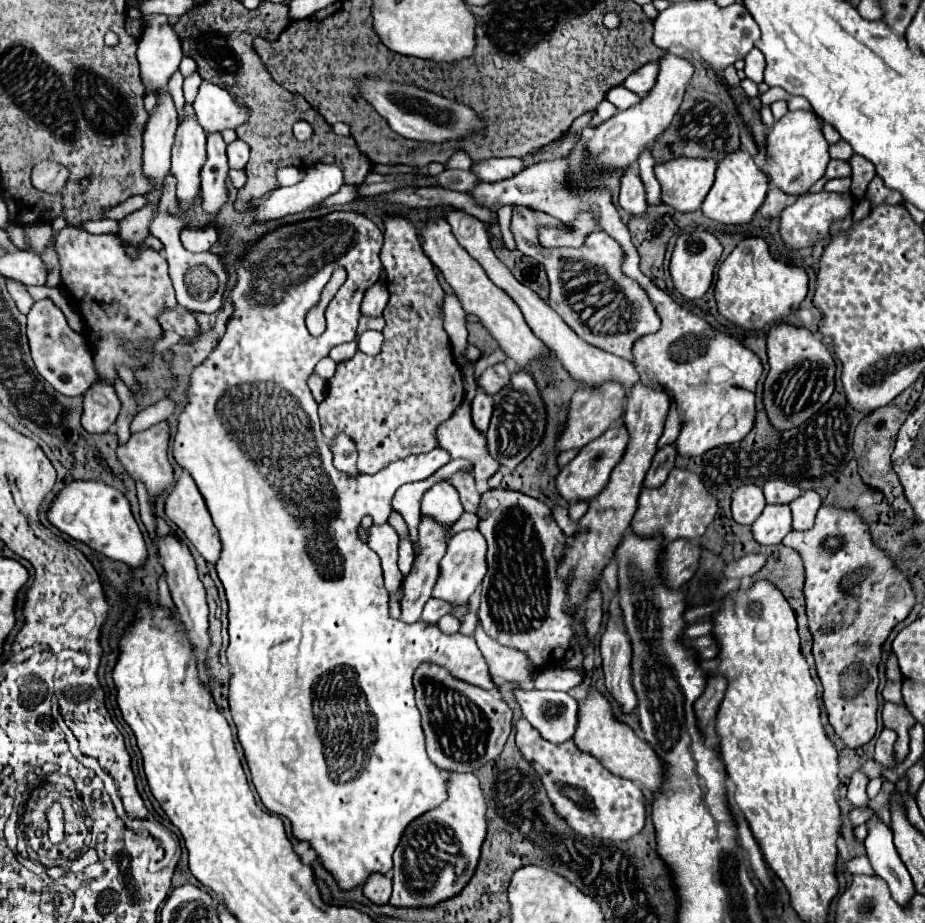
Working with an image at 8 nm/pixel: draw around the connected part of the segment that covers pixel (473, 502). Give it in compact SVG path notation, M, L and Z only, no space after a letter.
M453 475L453 477L449 477L449 481L451 481L451 485L459 491L459 497L461 497L461 503L463 503L463 509L465 511L469 511L469 513L475 513L477 509L479 509L479 491L475 489L475 481L473 481L473 477L469 475Z

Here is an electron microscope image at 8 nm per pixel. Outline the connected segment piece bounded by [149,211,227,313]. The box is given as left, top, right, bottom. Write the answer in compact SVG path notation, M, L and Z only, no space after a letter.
M157 213L149 231L151 235L159 237L165 245L165 259L169 263L169 277L173 281L173 287L177 291L177 303L183 305L189 311L201 311L201 313L213 313L221 307L221 293L225 291L225 271L221 261L211 253L189 253L183 243L179 241L179 233L185 227L185 221L171 217L167 213Z

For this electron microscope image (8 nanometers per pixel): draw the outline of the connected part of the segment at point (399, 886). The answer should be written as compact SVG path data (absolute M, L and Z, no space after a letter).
M449 773L447 799L411 821L393 855L391 905L435 905L457 895L471 879L485 839L485 799L475 773Z

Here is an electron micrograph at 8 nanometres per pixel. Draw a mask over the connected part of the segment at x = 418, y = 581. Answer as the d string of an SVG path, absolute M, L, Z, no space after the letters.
M421 515L419 527L417 527L417 543L415 543L417 557L413 561L411 573L403 579L403 585L401 585L403 587L401 621L415 623L421 617L421 611L423 611L425 603L431 599L435 581L439 577L439 561L445 555L445 549L447 549L447 543L449 543L449 531L451 531L451 525L443 525L443 523L439 523L437 519L433 519L429 515Z

